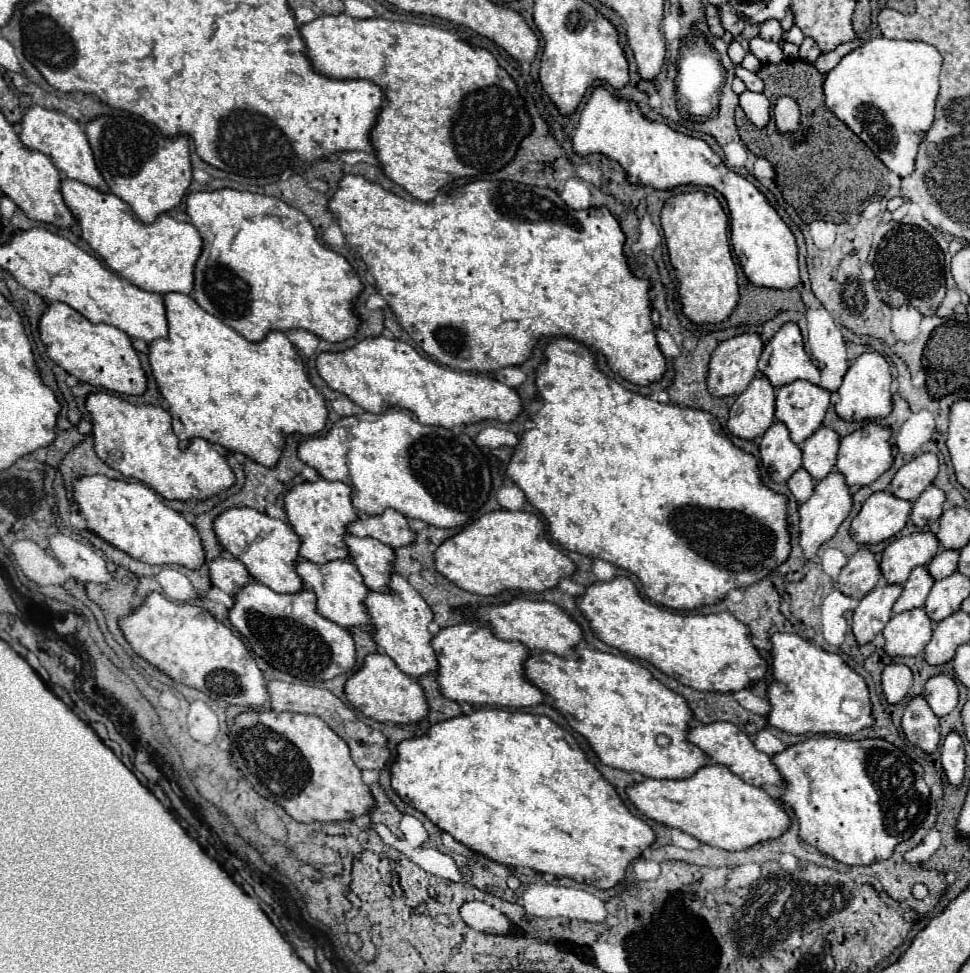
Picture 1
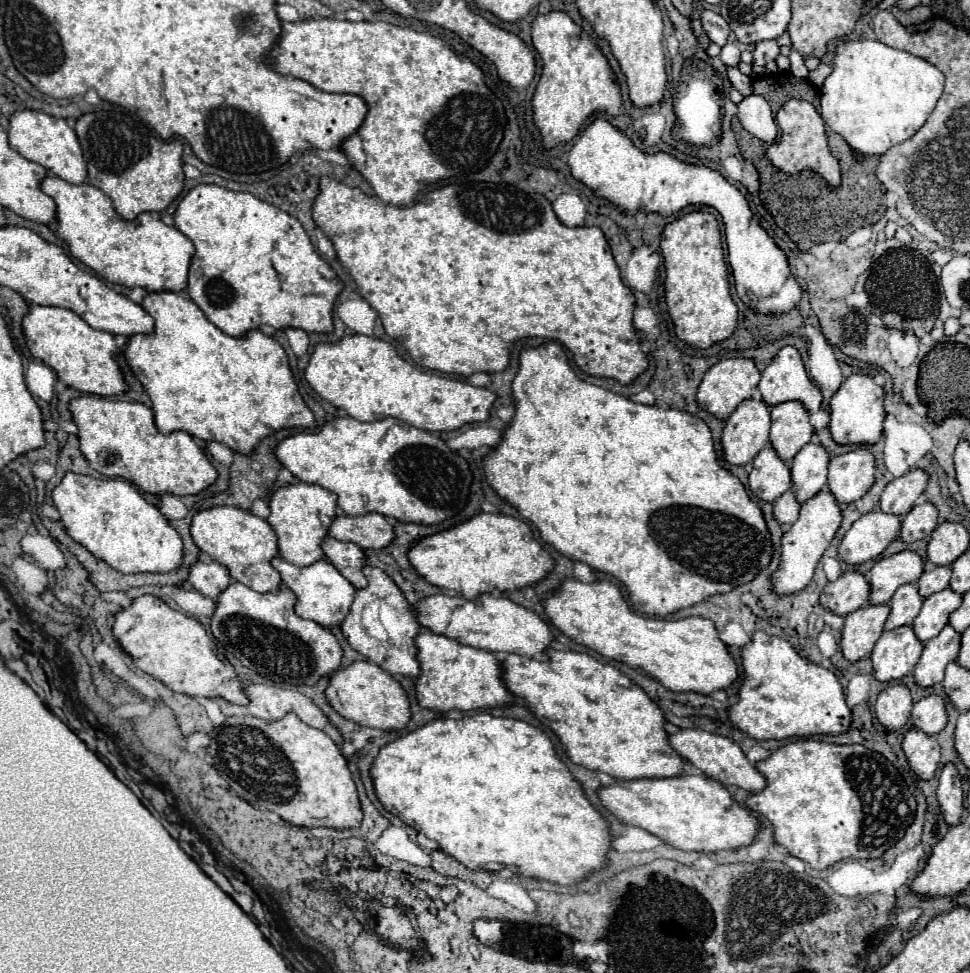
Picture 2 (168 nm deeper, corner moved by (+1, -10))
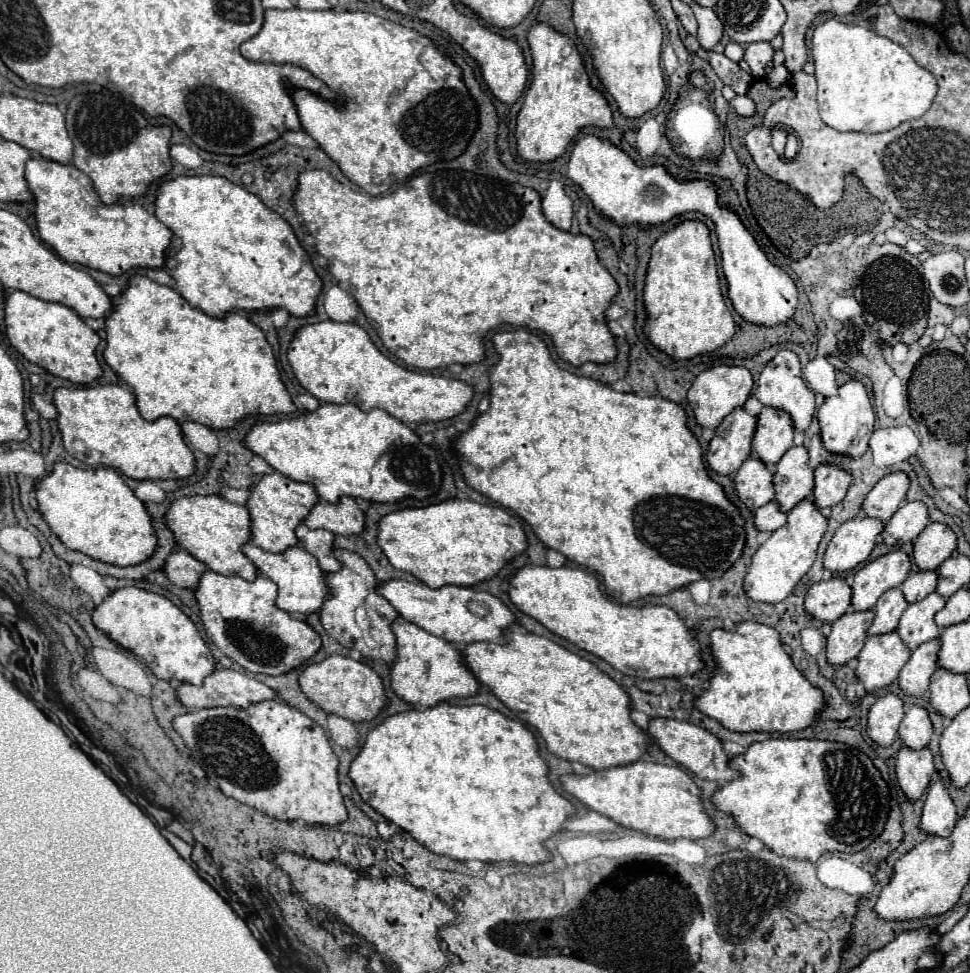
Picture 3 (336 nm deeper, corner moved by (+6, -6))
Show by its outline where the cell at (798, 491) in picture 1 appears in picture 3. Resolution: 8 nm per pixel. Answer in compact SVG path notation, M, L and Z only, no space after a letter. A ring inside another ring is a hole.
M769 502L755 510L755 528L759 532L775 532L785 522L787 522L787 514L783 514L775 502Z

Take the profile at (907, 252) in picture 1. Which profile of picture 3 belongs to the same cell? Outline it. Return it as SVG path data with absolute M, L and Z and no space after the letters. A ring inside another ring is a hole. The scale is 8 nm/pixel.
M891 256L873 262L865 272L863 280L859 282L859 286L855 288L855 300L863 308L865 322L871 326L871 320L875 320L873 330L887 346L893 346L899 342L907 346L915 344L925 332L927 314L929 314L927 310L929 294L925 290L923 278L909 262L903 262Z

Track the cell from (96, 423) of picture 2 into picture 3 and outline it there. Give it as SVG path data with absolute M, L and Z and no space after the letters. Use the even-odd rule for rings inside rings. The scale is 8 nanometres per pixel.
M97 384L97 386L87 386L87 388L57 388L55 394L53 394L53 404L57 408L57 424L59 424L59 432L61 432L61 440L63 440L63 448L67 450L67 454L71 454L73 458L85 462L87 466L109 466L109 468L115 468L119 470L123 476L127 478L135 478L135 480L165 480L165 478L187 478L191 472L193 472L193 466L195 466L195 458L191 454L191 450L187 448L185 440L183 440L183 434L181 434L181 426L177 420L173 420L171 416L163 416L163 418L157 418L153 422L147 422L141 418L135 402L133 402L133 392L123 386L123 384Z

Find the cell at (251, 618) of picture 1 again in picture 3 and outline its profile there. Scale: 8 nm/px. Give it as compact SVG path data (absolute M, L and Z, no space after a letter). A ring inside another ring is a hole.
M205 570L199 576L195 598L209 640L249 672L271 676L285 674L321 648L321 638L311 626L303 620L293 620L275 606L277 584L261 574L257 574L253 582L247 582L241 576L223 576Z

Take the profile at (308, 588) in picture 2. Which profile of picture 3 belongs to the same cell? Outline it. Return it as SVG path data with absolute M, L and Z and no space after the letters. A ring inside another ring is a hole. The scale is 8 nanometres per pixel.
M247 542L243 546L243 554L257 566L257 570L261 574L265 574L267 578L271 578L277 584L277 588L279 588L277 600L275 600L277 608L281 608L285 612L311 614L311 612L317 612L323 606L323 600L329 594L325 578L323 578L323 570L319 568L317 560L305 548L291 546L291 548L287 548L279 554L273 554L273 552L265 552L259 546Z

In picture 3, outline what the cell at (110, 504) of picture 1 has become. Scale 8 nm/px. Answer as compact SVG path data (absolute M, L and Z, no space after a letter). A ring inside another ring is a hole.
M55 462L53 472L35 486L37 508L49 528L71 550L83 552L95 560L133 566L147 560L155 548L155 530L143 502L113 468L75 468Z

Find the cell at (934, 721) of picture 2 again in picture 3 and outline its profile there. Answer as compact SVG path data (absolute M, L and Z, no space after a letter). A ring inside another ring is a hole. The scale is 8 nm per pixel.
M911 706L899 726L899 738L901 738L903 746L907 746L911 750L925 748L929 744L931 732L933 732L933 728L931 728L927 710L921 706Z

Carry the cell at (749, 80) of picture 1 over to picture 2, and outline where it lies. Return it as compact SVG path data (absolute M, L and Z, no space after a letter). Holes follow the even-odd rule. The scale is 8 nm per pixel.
M728 68L728 80L732 82L732 86L742 94L742 96L750 96L752 90L752 78L744 76L738 68Z

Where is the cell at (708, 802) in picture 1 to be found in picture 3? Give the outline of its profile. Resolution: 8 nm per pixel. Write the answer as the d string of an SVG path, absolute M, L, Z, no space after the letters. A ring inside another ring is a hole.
M637 760L625 766L595 770L583 776L565 774L561 776L561 788L573 798L577 798L581 804L585 804L589 810L611 818L619 826L661 840L699 840L715 832L715 824L703 812L703 806L699 802L699 788L695 786L693 778L679 766Z

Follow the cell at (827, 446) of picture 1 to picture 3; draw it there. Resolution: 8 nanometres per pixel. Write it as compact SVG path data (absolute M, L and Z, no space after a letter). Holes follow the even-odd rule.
M803 446L789 448L773 474L775 502L781 512L789 512L797 502L813 492L813 470L807 464L809 454Z

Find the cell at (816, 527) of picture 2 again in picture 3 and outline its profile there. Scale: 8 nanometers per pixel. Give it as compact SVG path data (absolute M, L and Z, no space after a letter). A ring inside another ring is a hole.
M805 498L793 510L787 514L787 524L779 530L775 530L767 542L759 546L759 550L753 554L749 572L745 576L743 588L749 600L753 602L781 602L785 600L795 584L807 574L807 570L813 566L817 556L817 546L827 528L827 518L819 512L819 508L813 504L813 500Z

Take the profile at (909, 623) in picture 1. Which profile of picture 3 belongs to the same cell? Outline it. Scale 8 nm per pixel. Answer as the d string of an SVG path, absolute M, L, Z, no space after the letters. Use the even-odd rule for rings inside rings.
M897 632L869 636L859 652L855 674L863 682L865 692L879 692L893 684L909 660L911 650L903 644Z

